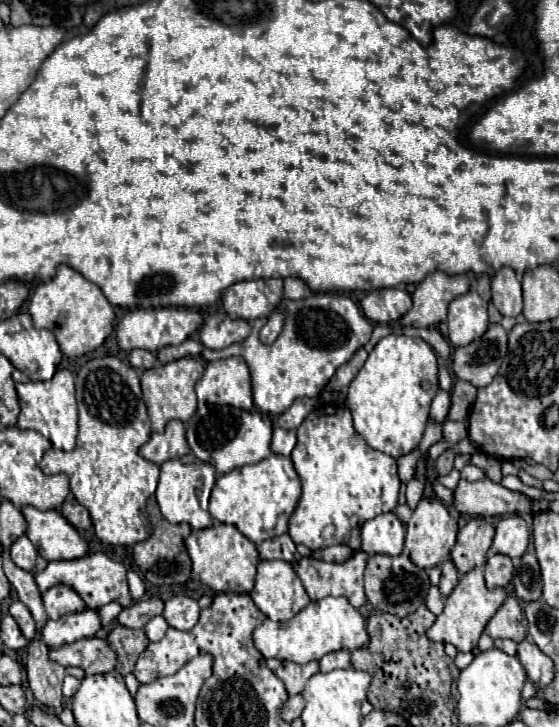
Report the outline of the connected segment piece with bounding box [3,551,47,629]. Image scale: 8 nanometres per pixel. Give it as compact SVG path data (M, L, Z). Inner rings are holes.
M3 551L3 569L5 569L5 575L11 581L13 589L17 591L19 599L29 607L29 611L31 611L35 623L37 623L37 629L41 629L47 621L47 615L45 615L45 609L43 609L41 593L37 589L33 573L15 567L15 563L11 563L9 551Z

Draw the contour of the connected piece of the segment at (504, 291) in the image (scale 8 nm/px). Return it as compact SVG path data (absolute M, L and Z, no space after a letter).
M503 267L499 273L495 273L491 279L491 291L493 291L493 305L501 315L517 317L523 311L521 283L513 269Z

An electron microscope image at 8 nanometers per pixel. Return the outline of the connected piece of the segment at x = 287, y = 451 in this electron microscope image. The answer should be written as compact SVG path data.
M281 427L273 429L273 439L271 439L271 451L279 455L291 455L293 447L297 443L295 431L285 431Z

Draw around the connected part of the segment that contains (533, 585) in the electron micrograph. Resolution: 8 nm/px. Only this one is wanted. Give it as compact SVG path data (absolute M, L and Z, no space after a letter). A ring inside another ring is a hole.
M527 551L521 557L521 565L517 567L513 577L513 589L515 589L515 595L523 601L541 599L541 573L533 551Z

